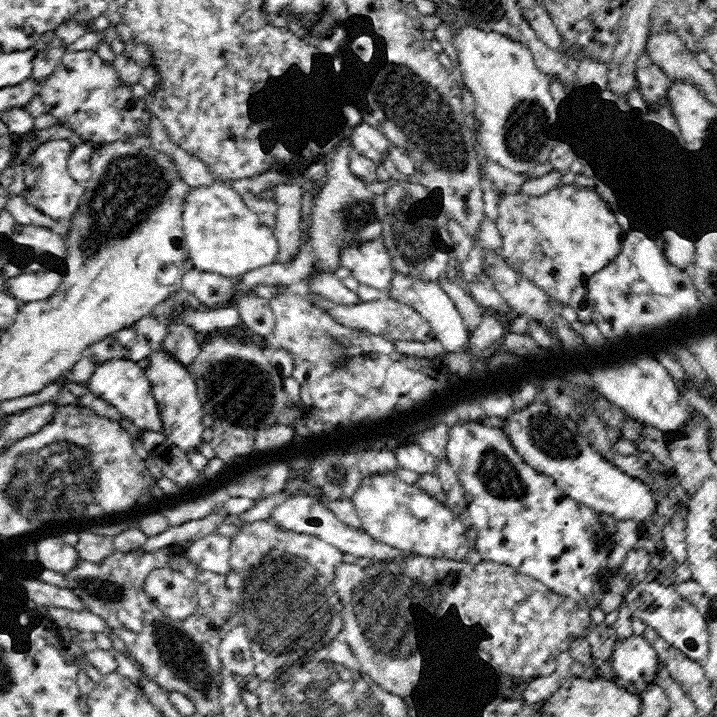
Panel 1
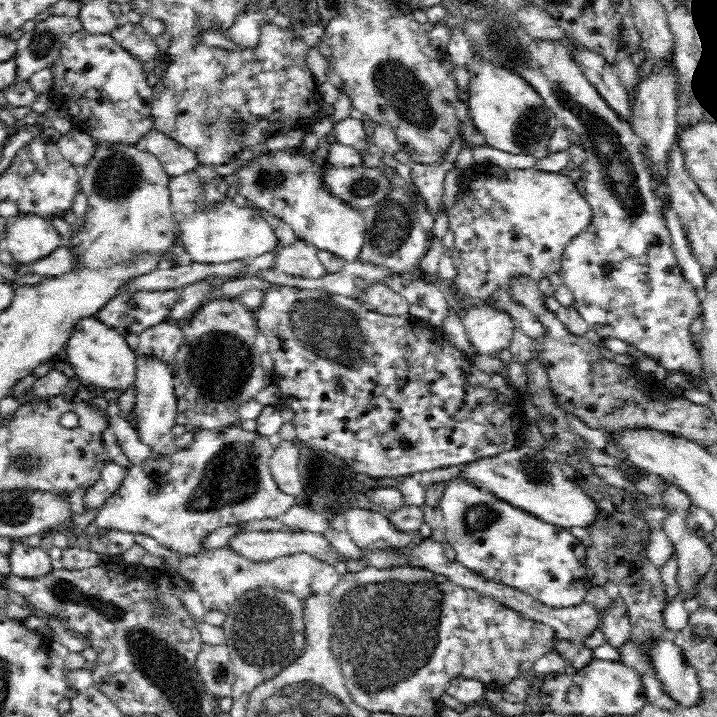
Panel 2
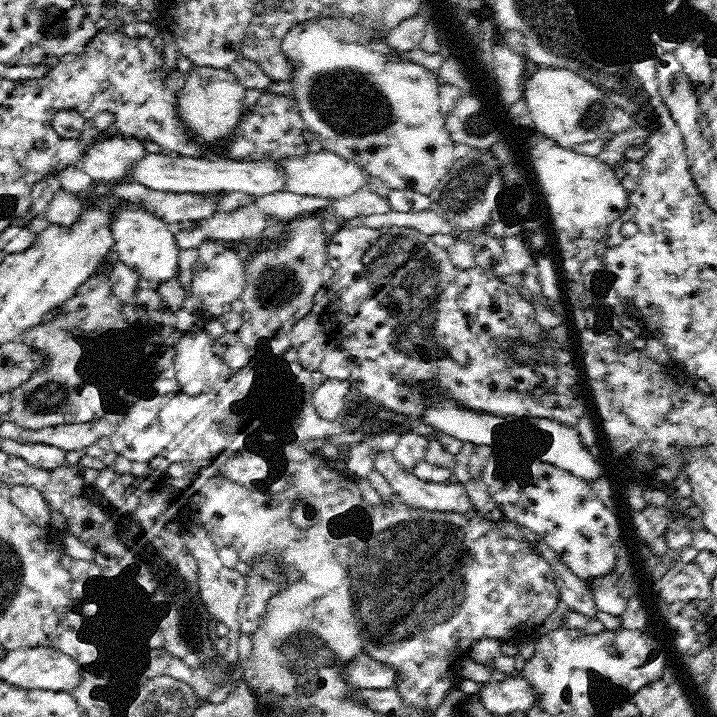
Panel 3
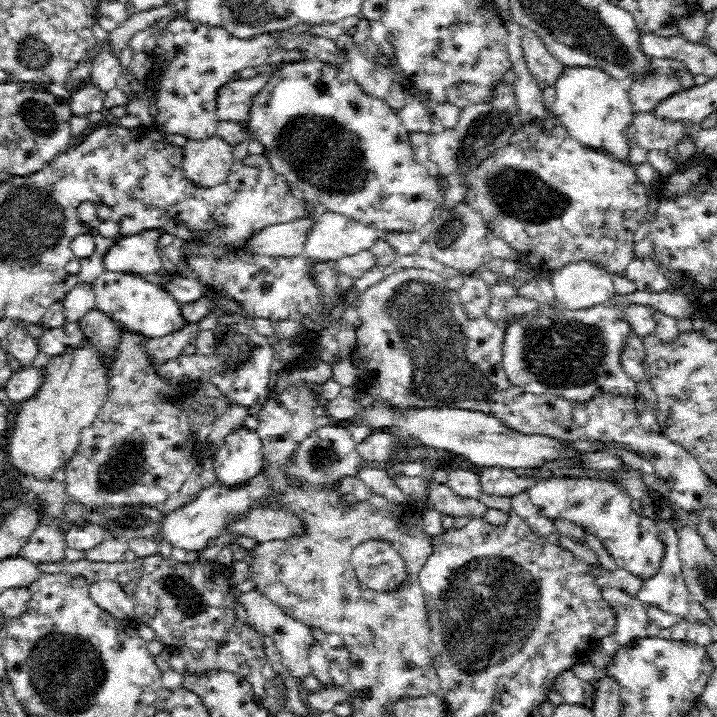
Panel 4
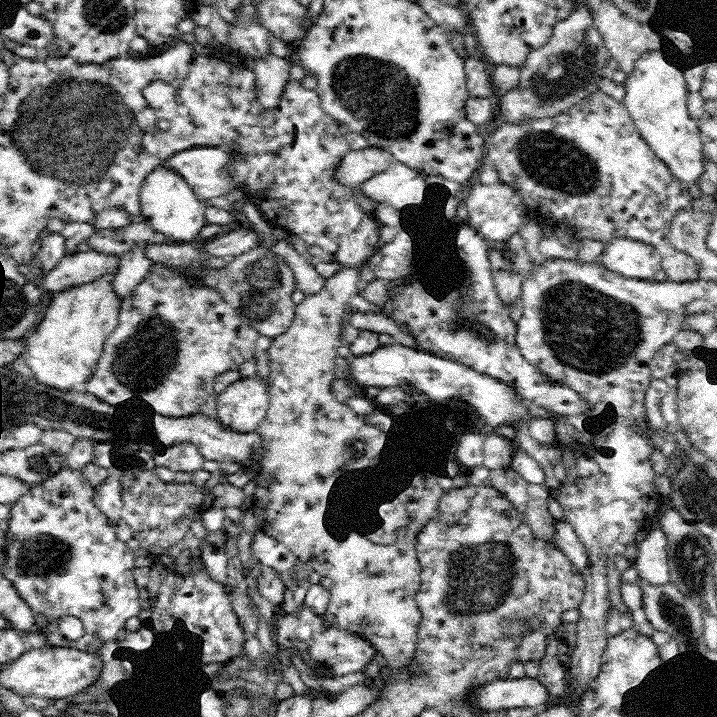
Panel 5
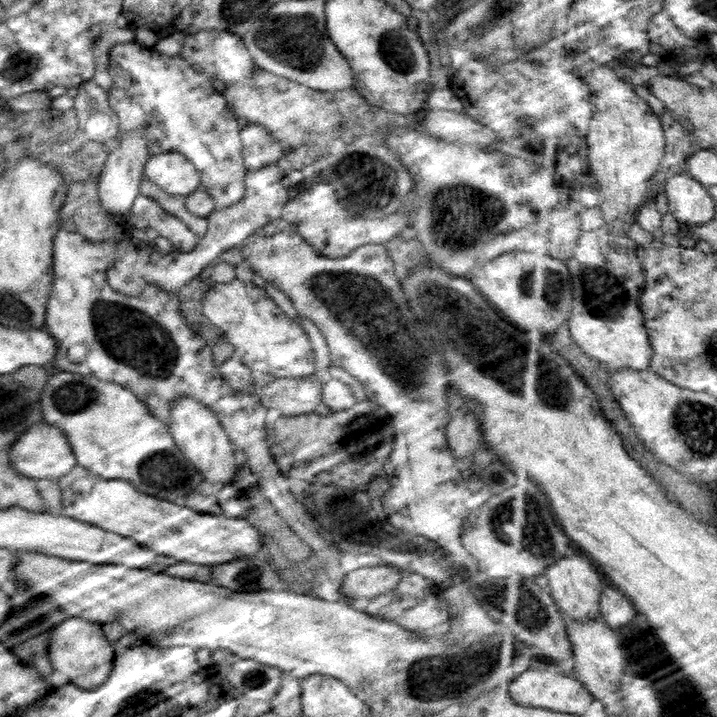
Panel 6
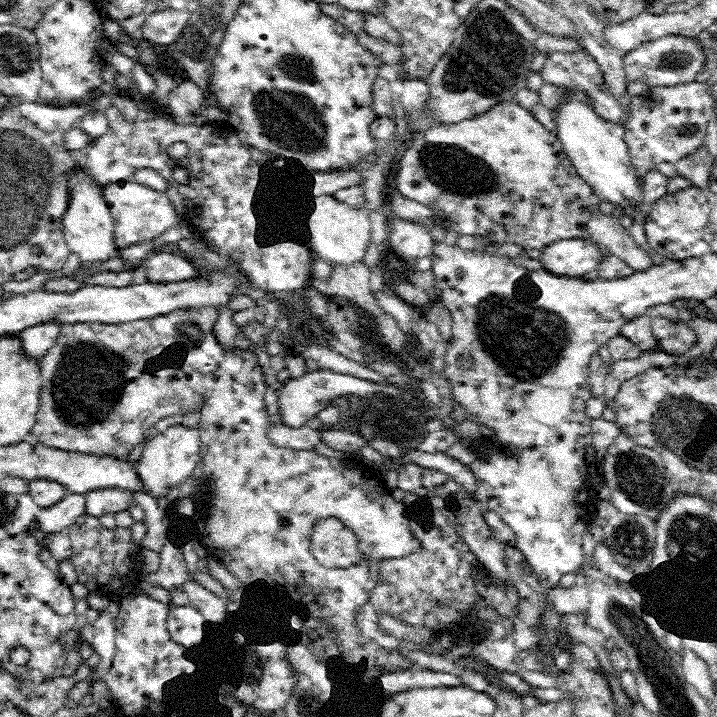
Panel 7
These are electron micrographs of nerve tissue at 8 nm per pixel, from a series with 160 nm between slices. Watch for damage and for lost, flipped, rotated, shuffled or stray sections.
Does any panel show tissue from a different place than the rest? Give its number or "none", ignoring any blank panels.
6

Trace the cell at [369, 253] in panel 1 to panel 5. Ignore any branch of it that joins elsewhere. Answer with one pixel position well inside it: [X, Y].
[381, 65]

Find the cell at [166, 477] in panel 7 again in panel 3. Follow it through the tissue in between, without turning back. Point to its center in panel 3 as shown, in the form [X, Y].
[197, 369]

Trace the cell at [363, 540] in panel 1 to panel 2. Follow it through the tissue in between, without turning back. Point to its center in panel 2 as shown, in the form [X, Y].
[255, 545]

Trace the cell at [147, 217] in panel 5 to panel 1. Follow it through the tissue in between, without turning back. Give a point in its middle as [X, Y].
[122, 383]

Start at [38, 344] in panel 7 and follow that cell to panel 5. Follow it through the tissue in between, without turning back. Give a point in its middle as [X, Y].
[134, 266]

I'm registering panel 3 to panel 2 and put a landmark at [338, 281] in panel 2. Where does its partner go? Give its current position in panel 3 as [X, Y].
[413, 226]

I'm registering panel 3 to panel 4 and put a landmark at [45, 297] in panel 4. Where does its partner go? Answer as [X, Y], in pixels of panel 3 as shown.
[28, 189]

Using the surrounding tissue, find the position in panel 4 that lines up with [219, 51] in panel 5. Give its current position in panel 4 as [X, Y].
[153, 129]

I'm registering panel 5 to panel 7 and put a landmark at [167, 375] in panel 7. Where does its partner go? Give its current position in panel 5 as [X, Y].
[232, 336]

